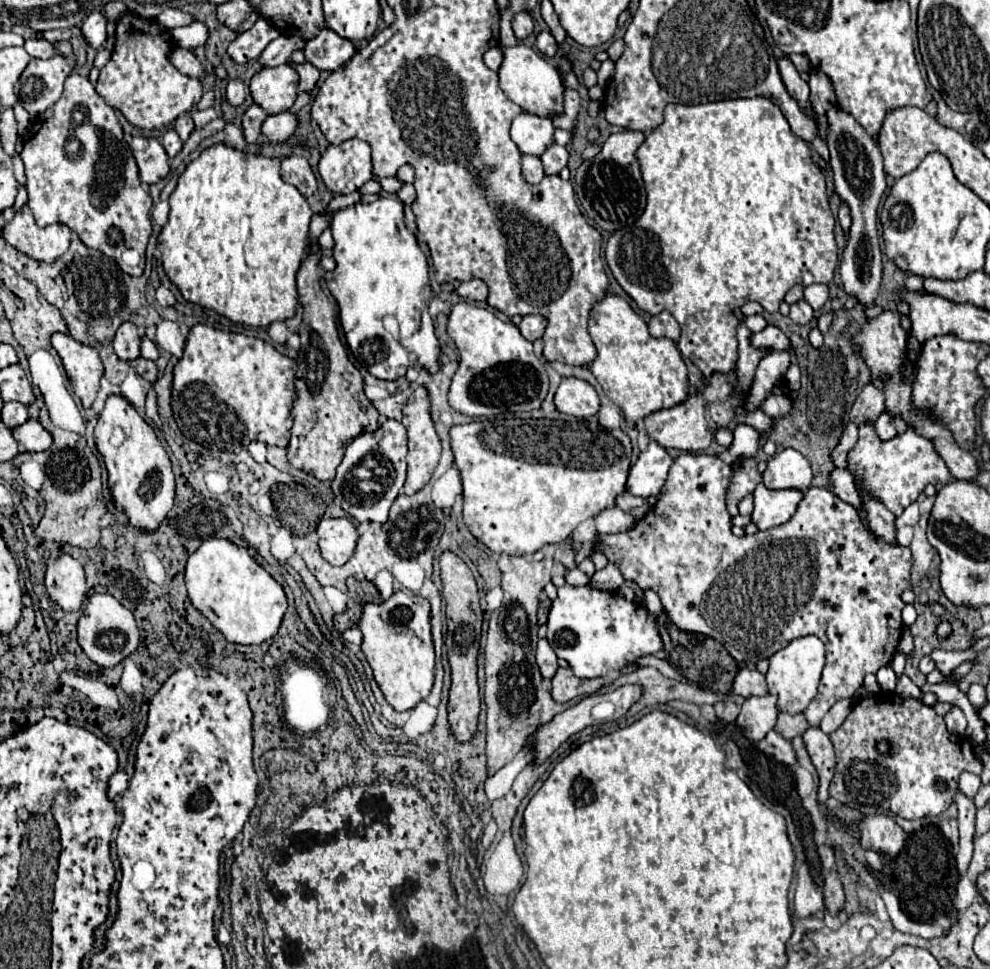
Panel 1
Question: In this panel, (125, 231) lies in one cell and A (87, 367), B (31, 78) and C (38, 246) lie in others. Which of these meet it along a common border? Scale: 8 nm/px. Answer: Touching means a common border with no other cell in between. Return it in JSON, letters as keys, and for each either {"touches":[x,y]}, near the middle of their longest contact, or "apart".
{"A":"apart","B":{"touches":[57,99]},"C":{"touches":[50,224]}}

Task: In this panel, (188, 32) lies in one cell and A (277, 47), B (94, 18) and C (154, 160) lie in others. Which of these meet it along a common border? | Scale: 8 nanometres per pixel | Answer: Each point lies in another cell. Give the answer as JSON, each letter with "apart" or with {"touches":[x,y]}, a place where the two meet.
{"A":"apart","B":"apart","C":"apart"}

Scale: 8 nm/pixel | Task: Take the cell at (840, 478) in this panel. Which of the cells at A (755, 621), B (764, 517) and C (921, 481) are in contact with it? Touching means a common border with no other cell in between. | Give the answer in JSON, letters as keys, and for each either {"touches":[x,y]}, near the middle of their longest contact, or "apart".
{"A":{"touches":[842,499]},"B":"apart","C":{"touches":[854,484]}}

